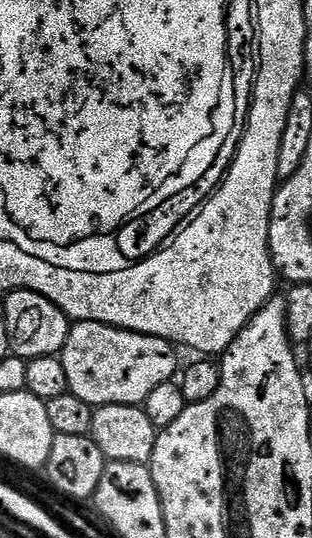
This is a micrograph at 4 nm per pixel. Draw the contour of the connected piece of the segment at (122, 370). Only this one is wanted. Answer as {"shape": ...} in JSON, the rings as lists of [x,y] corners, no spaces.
{"shape":[[[79,321],[70,328],[70,335],[61,351],[64,371],[68,371],[69,392],[84,403],[100,405],[145,406],[148,395],[164,383],[179,376],[178,353],[171,342],[143,333],[118,329],[95,321]]]}

